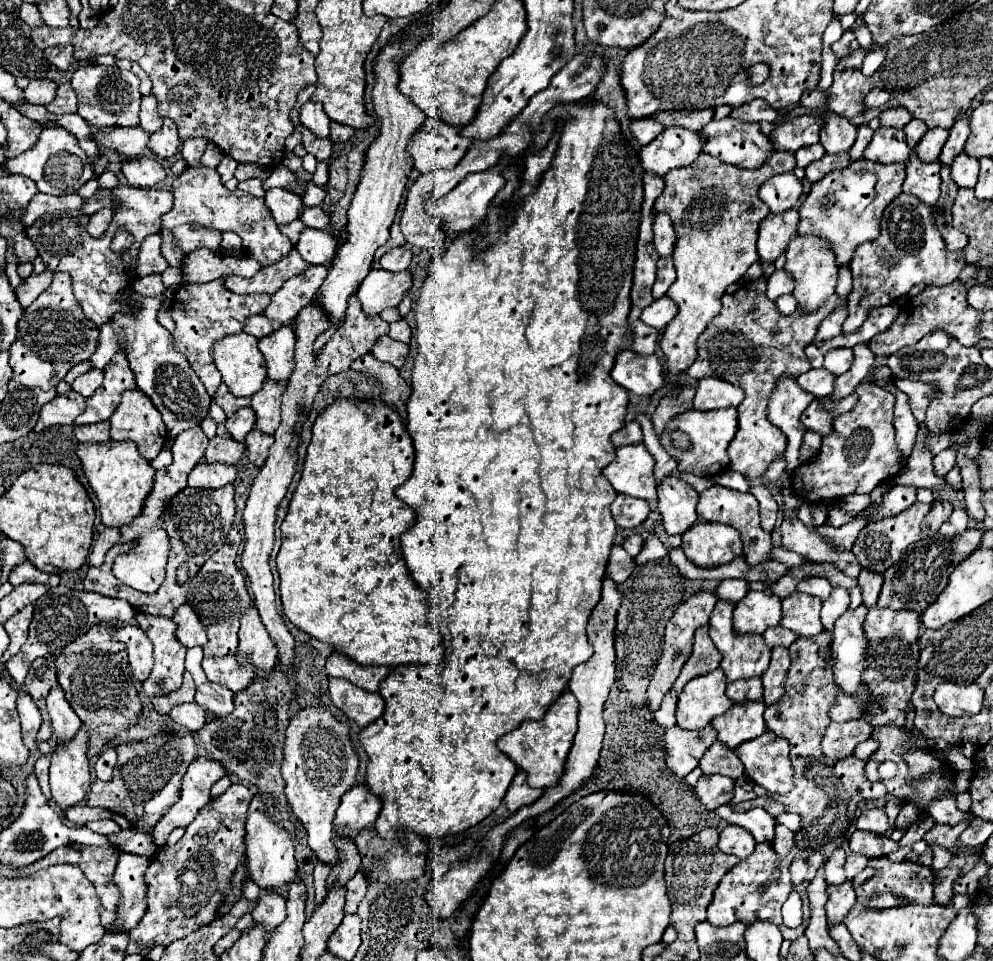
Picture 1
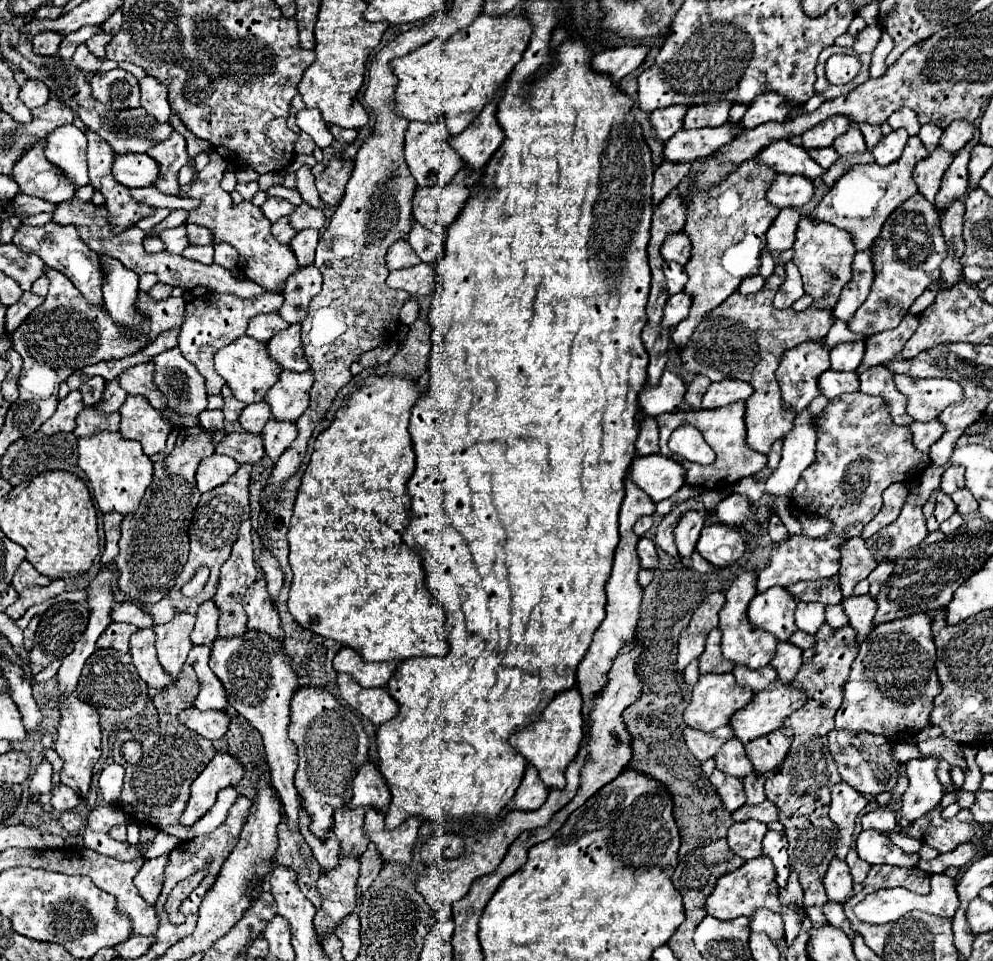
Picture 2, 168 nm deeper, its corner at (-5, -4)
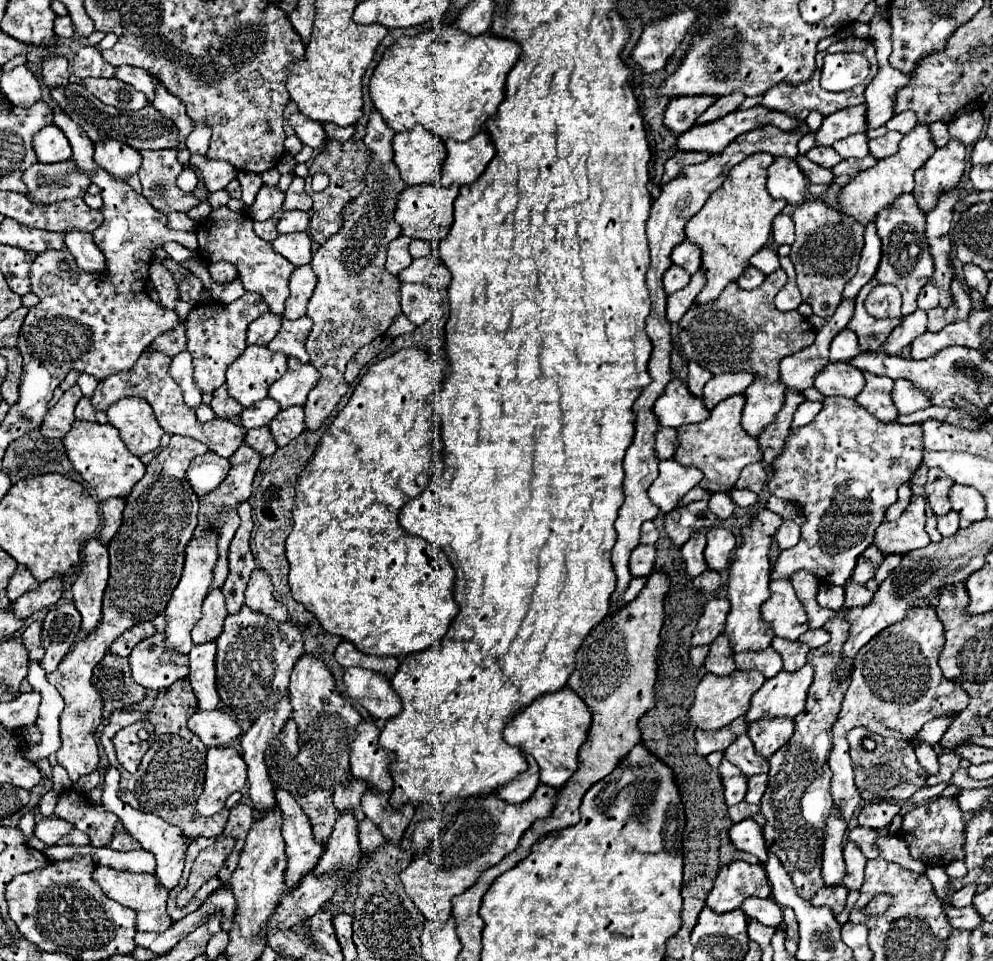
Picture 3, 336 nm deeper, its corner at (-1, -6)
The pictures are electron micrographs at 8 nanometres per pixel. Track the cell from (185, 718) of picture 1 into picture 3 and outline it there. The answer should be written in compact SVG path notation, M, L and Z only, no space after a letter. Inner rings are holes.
M197 711L189 717L187 727L199 735L205 747L229 745L241 735L241 727L223 711Z

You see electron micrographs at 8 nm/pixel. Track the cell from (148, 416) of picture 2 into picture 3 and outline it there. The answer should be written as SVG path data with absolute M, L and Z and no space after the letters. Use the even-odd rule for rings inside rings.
M127 397L117 401L107 409L107 417L109 423L119 429L127 449L137 457L157 449L159 439L165 433L157 423L149 403L139 397Z

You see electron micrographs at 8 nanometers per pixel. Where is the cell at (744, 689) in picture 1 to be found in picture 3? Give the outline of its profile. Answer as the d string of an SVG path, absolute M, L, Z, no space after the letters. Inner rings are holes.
M771 647L765 651L759 651L759 653L753 653L753 651L737 653L735 665L739 671L759 671L765 679L775 677L783 667L781 657Z

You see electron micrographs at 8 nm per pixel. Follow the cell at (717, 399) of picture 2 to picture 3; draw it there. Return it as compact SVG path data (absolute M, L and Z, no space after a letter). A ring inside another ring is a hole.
M747 371L723 373L723 375L709 379L709 383L703 389L705 407L711 411L719 401L723 401L731 395L743 395L745 389L751 385L751 381L753 381L753 375L749 375Z

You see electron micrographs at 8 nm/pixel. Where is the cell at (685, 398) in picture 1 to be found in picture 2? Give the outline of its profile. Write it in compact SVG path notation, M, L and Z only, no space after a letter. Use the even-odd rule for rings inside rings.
M695 375L695 379L691 381L691 385L687 387L687 395L685 395L685 401L689 403L689 405L693 405L693 409L699 409L701 407L701 397L703 397L703 393L707 391L707 387L709 387L709 379L705 377L705 375Z

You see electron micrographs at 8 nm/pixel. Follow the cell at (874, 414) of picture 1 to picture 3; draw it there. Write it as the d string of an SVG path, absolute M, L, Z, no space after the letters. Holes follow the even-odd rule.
M827 397L819 415L805 427L789 433L783 453L773 461L773 477L767 483L771 495L787 499L801 507L805 523L801 527L801 539L795 547L781 551L771 579L789 579L795 571L809 571L817 579L845 585L849 579L857 555L861 555L871 543L875 529L883 521L885 509L897 501L897 489L901 483L907 483L923 461L923 435L921 425L899 425L899 423L881 423L855 399L845 397Z

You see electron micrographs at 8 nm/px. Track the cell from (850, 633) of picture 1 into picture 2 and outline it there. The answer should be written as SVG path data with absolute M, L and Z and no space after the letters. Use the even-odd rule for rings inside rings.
M851 595L843 599L843 609L849 617L853 629L857 629L857 641L861 643L873 629L873 615L877 611L877 601L867 595Z

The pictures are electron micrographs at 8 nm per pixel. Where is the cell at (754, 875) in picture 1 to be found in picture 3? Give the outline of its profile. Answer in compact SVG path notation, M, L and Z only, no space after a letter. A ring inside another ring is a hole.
M733 861L717 873L705 903L715 913L727 913L739 909L747 897L771 897L765 867L761 863L751 865L745 861Z

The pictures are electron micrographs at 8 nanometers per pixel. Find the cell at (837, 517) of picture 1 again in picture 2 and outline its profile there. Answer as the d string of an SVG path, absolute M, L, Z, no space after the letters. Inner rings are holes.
M799 515L799 521L803 525L803 535L807 537L823 537L825 533L829 533L829 529L833 527L825 517L813 517L813 515Z

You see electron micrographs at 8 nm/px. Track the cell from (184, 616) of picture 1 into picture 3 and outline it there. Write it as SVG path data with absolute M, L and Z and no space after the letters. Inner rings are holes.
M211 591L203 601L203 617L197 621L197 625L191 631L193 643L209 643L215 641L223 629L223 621L227 617L225 611L225 599L221 591Z

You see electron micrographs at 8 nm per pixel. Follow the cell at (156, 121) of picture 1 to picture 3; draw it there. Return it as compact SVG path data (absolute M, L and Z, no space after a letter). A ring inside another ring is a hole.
M121 65L121 67L117 67L115 77L129 83L129 85L133 85L137 91L143 91L145 97L149 97L147 101L153 103L153 99L155 99L155 79L145 69Z

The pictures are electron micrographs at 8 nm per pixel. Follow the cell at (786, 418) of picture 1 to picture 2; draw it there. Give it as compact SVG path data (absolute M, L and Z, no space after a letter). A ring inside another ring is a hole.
M823 339L807 341L785 351L775 371L785 405L793 407L797 413L805 409L811 399L821 395L817 379L829 367L829 349L825 349Z

